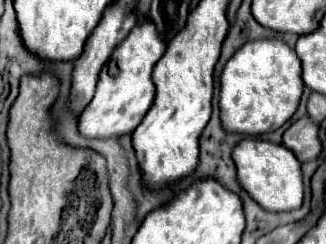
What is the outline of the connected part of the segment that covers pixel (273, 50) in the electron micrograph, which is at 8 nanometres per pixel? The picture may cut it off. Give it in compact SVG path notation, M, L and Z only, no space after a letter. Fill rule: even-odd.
M280 39L244 43L226 63L220 77L222 127L234 133L262 135L280 129L298 109L304 91L300 59Z

